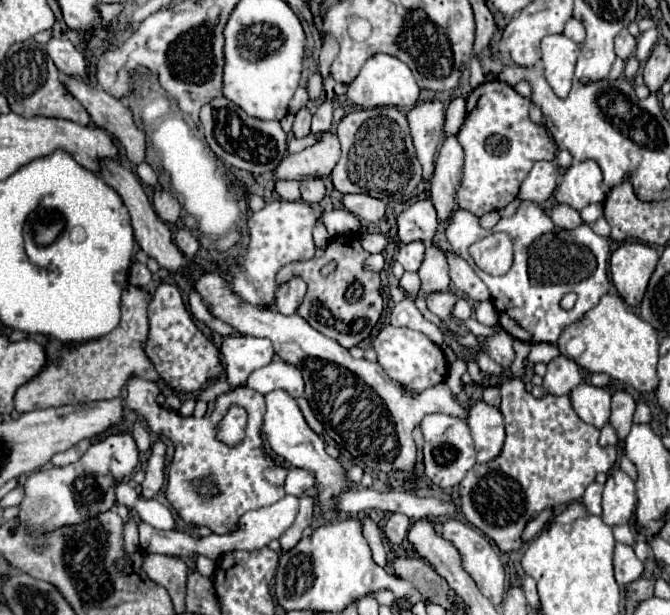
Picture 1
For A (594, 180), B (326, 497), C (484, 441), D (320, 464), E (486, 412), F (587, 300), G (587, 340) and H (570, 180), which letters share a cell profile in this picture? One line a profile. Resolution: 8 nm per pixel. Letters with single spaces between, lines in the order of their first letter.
A H
B D
C E
F
G

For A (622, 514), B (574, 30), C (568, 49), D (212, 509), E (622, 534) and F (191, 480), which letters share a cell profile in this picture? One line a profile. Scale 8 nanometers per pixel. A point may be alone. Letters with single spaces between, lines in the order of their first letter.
A
B
C
D F
E

